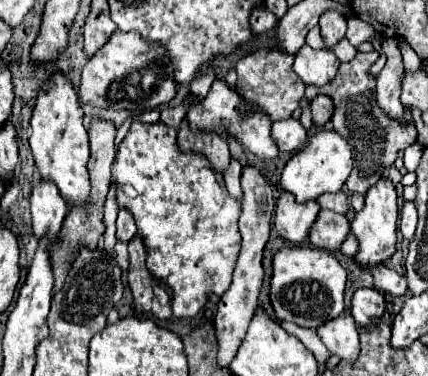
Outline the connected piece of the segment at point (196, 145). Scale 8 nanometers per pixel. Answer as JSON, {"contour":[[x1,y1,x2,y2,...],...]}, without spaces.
{"contour":[[185,120,179,126,177,142,179,142,181,152,195,152,195,154,205,156,219,176,225,172,225,166,229,166,229,162,231,162,229,146,221,136,201,134,201,132,195,134,189,130,189,124]]}

